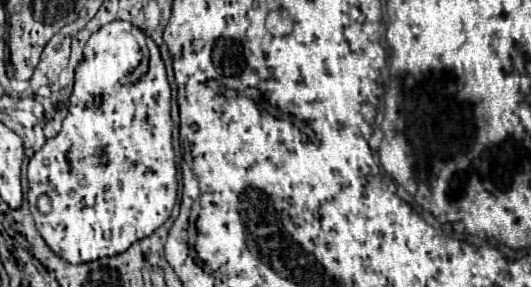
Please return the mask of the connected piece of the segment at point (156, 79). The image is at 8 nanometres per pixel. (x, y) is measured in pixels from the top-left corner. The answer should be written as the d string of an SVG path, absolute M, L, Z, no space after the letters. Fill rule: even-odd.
M114 20L102 26L86 42L84 62L80 62L76 68L76 84L70 100L72 104L62 124L62 130L68 136L64 136L64 132L60 130L60 134L56 138L50 138L28 164L28 202L36 228L50 250L70 264L80 264L104 256L116 256L136 240L150 236L168 220L176 204L178 184L172 148L170 84L166 80L166 68L158 46L150 36L146 46L144 32L136 32L130 22ZM98 150L102 150L104 154L102 160L94 154ZM40 194L50 196L52 200L52 210L48 214L40 214L40 210L36 208Z

